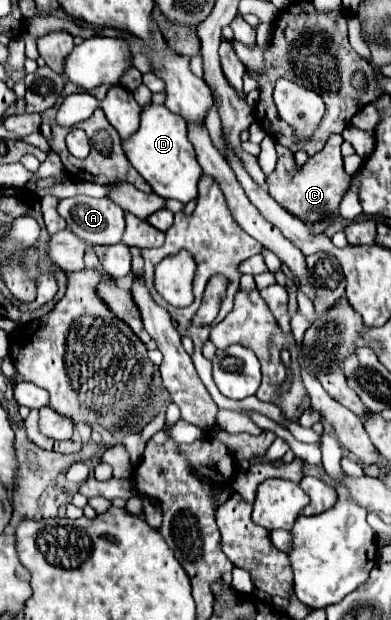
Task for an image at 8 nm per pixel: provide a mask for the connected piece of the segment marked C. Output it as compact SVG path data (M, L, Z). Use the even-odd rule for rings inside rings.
M332 134L324 146L324 150L318 152L316 156L308 158L304 168L300 168L298 172L294 170L292 152L288 152L288 148L276 144L276 152L278 152L276 172L266 180L270 196L278 204L282 204L286 210L290 210L294 216L298 216L306 222L316 222L316 220L324 218L326 214L330 214L332 210L336 212L338 204L350 184L350 176L344 172L344 166L342 166L342 154L340 154L342 142L344 140L340 134Z

